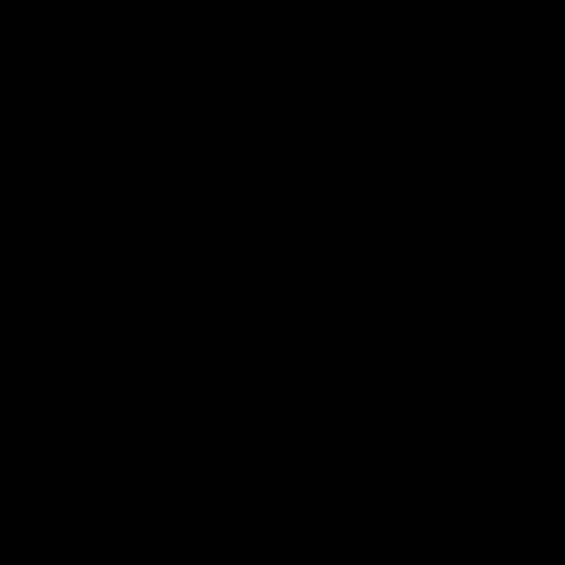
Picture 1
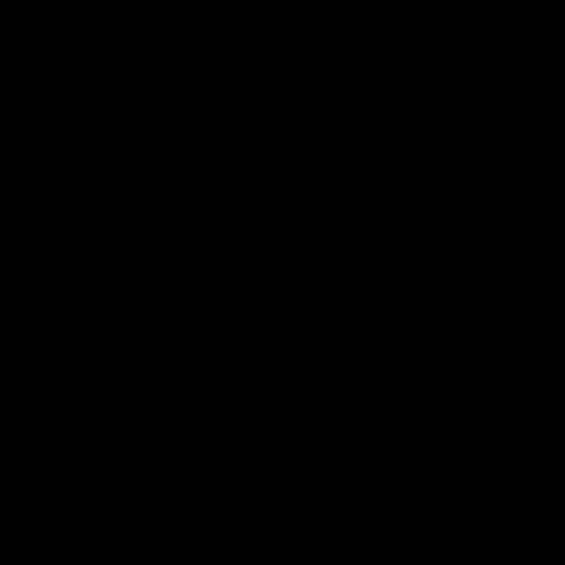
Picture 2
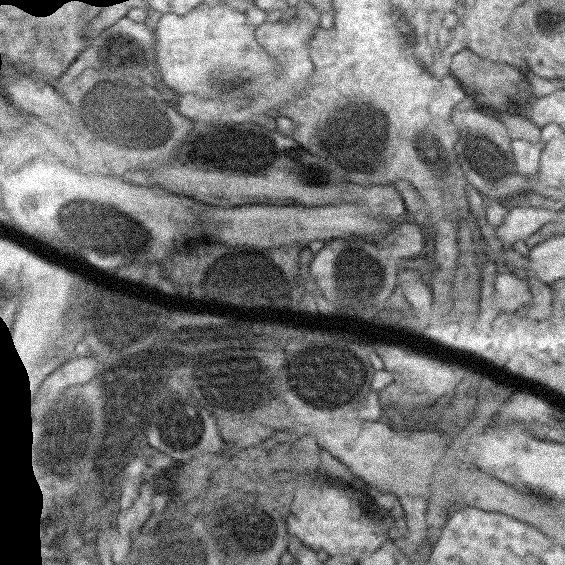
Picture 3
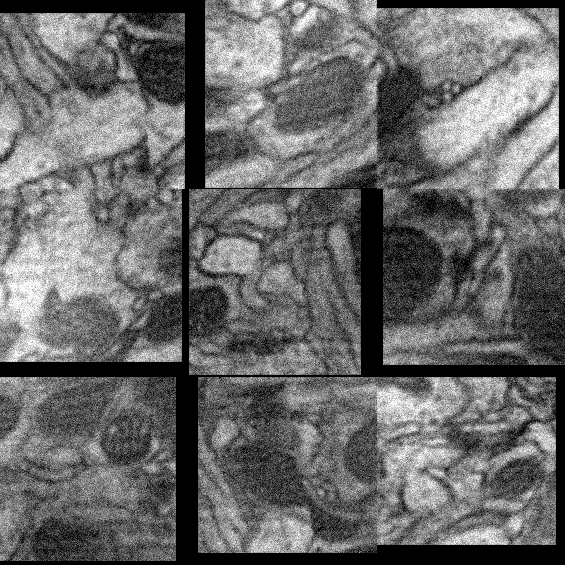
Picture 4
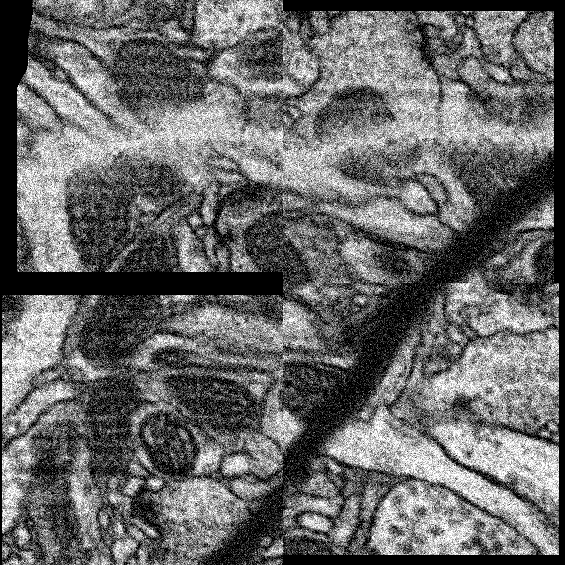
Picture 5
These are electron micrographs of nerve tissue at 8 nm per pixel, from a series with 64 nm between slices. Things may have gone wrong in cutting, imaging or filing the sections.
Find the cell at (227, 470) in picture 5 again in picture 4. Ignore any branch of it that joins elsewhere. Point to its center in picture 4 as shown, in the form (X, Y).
(56, 458)

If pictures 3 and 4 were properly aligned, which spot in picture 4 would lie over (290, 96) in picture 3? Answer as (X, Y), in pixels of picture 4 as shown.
(135, 279)

